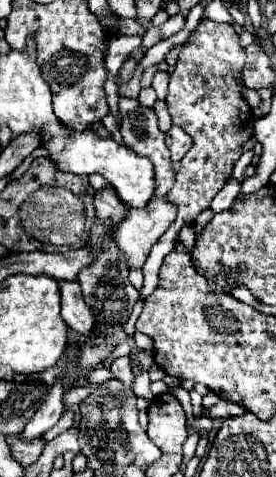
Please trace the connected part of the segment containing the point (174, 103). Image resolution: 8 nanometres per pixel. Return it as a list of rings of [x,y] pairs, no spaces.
[[[203,19],[193,35],[193,39],[181,49],[179,61],[169,79],[169,95],[165,99],[173,125],[179,125],[185,133],[193,137],[193,147],[181,159],[181,169],[177,171],[175,185],[171,187],[167,199],[177,207],[177,219],[153,245],[145,265],[145,283],[139,295],[145,299],[157,287],[157,273],[167,253],[173,251],[175,237],[183,225],[189,225],[197,215],[209,209],[209,203],[217,191],[231,177],[235,163],[243,153],[243,145],[253,137],[253,111],[243,99],[243,79],[241,71],[245,65],[245,51],[239,45],[239,35],[227,23],[217,23]]]

